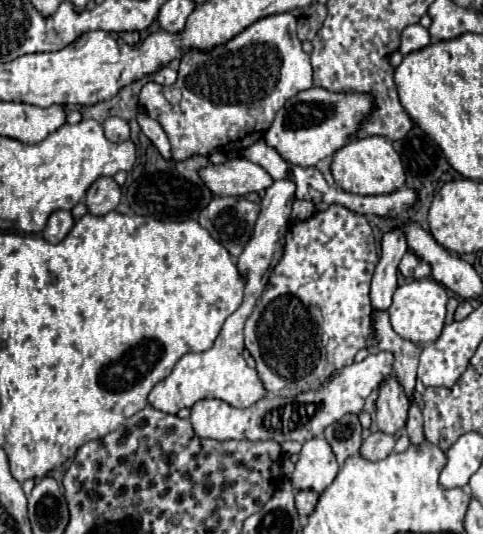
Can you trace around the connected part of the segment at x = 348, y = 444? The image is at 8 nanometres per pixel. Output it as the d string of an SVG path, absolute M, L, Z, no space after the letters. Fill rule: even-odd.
M348 414L344 418L340 418L336 424L328 426L324 430L326 440L330 442L338 464L344 464L344 460L348 456L358 454L360 444L362 444L362 426L358 422L356 414Z

